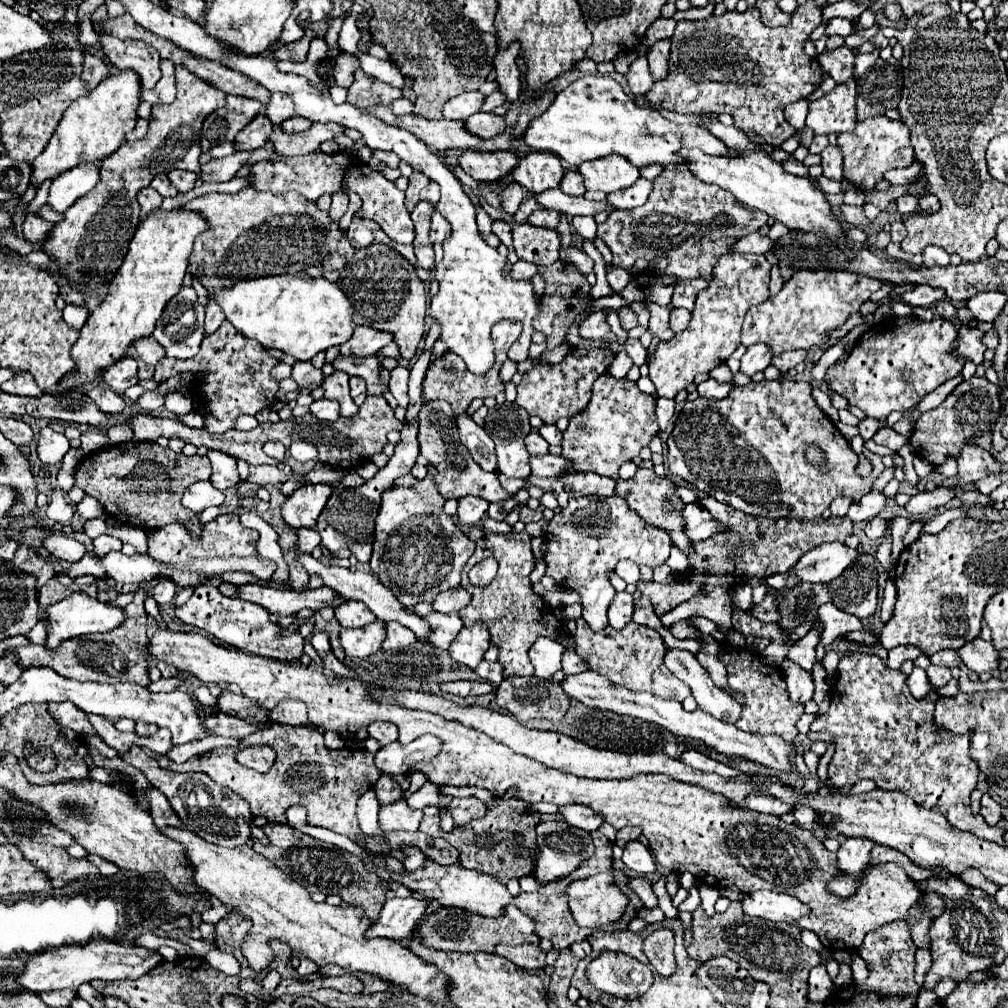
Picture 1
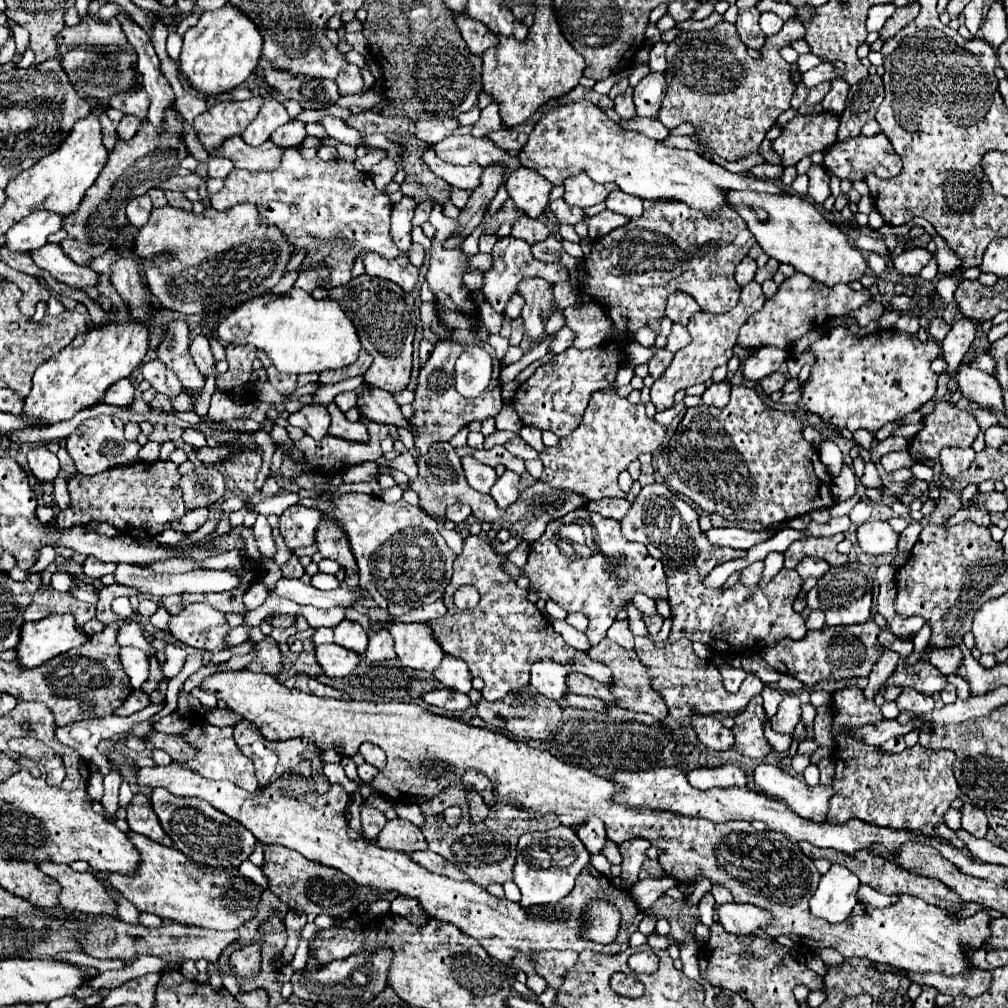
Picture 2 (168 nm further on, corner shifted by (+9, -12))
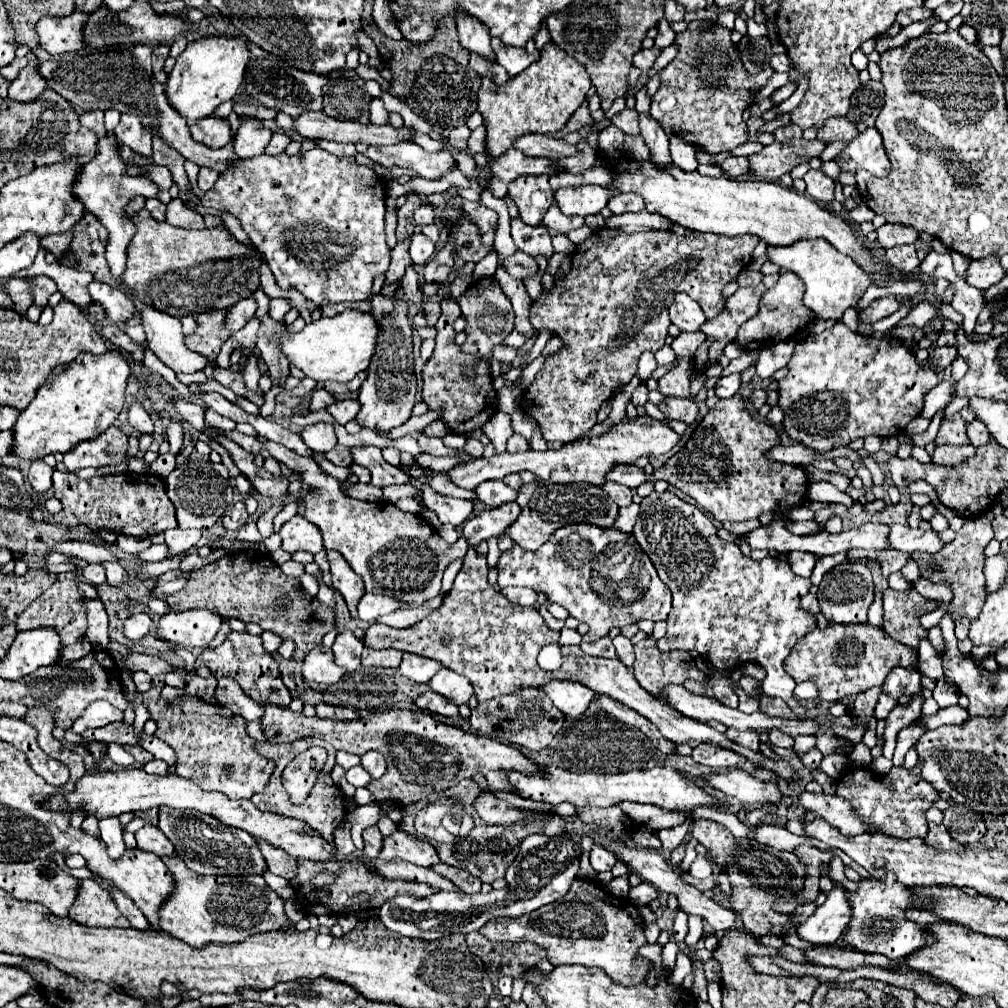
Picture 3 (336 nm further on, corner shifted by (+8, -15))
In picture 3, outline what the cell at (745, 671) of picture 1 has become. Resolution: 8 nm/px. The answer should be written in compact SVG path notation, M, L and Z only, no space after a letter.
M729 728L725 734L729 740L733 740L745 748L759 750L759 734L757 732L735 732L735 728Z

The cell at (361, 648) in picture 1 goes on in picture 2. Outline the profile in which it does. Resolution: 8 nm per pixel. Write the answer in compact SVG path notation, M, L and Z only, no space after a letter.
M328 643L328 645L316 645L316 659L326 675L344 677L356 669L356 665L362 661L362 655L336 643Z

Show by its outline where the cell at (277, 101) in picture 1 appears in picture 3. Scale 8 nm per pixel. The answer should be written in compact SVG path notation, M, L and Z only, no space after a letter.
M245 120L239 126L239 132L233 142L233 150L241 160L253 158L263 154L269 140L271 140L271 130L263 128L257 120Z

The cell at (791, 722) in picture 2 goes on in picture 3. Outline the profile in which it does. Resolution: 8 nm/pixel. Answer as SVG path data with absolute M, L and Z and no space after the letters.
M769 732L769 740L781 748L793 748L793 738L783 732Z

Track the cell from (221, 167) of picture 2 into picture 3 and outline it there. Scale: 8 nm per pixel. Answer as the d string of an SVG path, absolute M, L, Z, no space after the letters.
M201 168L201 170L199 170L199 176L197 176L197 186L199 186L199 190L207 192L209 188L213 188L217 176L219 176L219 174L217 174L215 170L211 170L211 168Z

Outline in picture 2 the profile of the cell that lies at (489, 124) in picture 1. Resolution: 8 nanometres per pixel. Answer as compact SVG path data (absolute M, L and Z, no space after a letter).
M498 129L488 133L488 137L504 151L520 151L526 145L526 135L524 133L516 133L516 131L506 131L506 129Z

